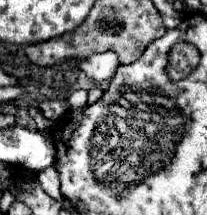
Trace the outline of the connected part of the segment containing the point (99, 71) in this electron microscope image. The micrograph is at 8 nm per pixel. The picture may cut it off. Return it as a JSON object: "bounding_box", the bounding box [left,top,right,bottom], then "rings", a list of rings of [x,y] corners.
{"bounding_box":[78,51,120,85],"rings":[[[104,51],[104,53],[96,53],[88,59],[82,59],[78,67],[88,75],[88,79],[94,81],[94,85],[102,85],[114,77],[120,63],[118,63],[114,51]]]}

